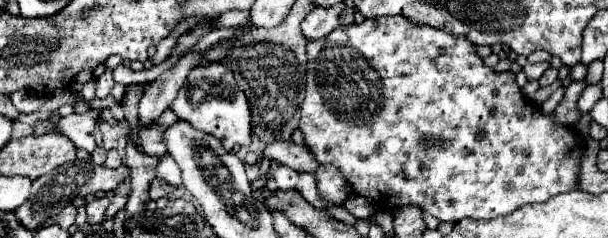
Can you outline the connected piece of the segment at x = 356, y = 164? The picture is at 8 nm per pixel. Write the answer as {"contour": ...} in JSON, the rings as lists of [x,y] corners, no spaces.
{"contour":[[[379,16],[367,18],[361,24],[353,24],[347,28],[337,28],[331,36],[325,36],[317,42],[307,42],[307,84],[305,84],[305,100],[301,106],[301,122],[299,130],[305,136],[305,144],[311,148],[319,164],[335,164],[345,174],[351,188],[369,200],[375,202],[375,208],[389,210],[405,204],[415,204],[439,218],[441,222],[461,222],[463,218],[495,218],[513,212],[515,208],[531,202],[545,202],[555,194],[569,192],[575,188],[575,176],[579,172],[579,156],[585,152],[585,142],[575,138],[573,130],[555,124],[555,116],[545,116],[537,104],[531,104],[519,86],[515,84],[515,74],[501,72],[495,74],[491,68],[483,64],[483,60],[475,54],[475,46],[467,44],[467,40],[459,40],[457,36],[449,36],[443,30],[435,28],[415,28],[415,24],[407,24],[403,16]]]}

